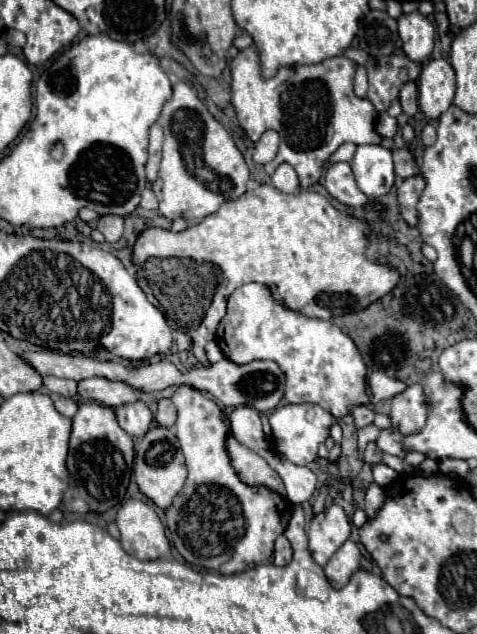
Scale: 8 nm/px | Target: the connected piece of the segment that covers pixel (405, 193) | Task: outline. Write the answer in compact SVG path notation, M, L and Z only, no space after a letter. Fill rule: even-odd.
M408 177L398 187L400 213L402 213L402 219L410 227L416 227L416 223L418 223L416 203L418 203L418 195L422 193L422 189L424 189L424 179L422 177Z

